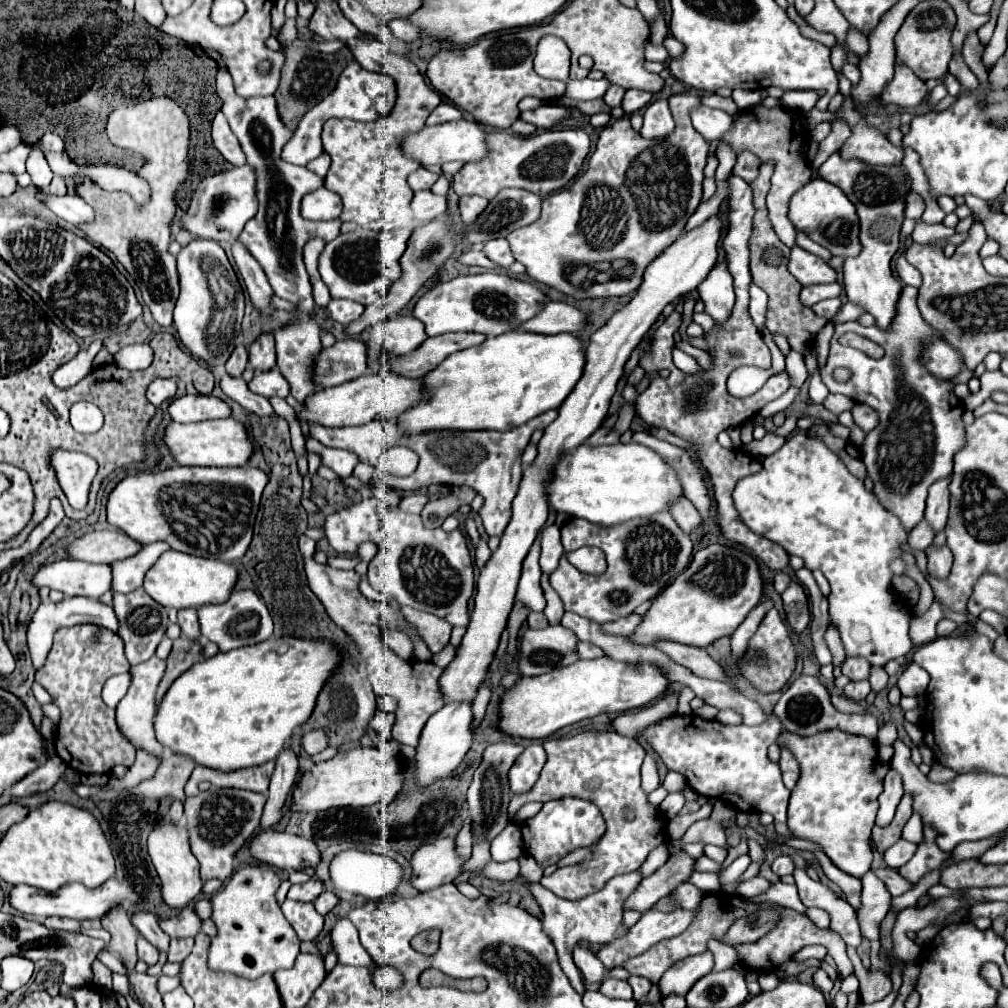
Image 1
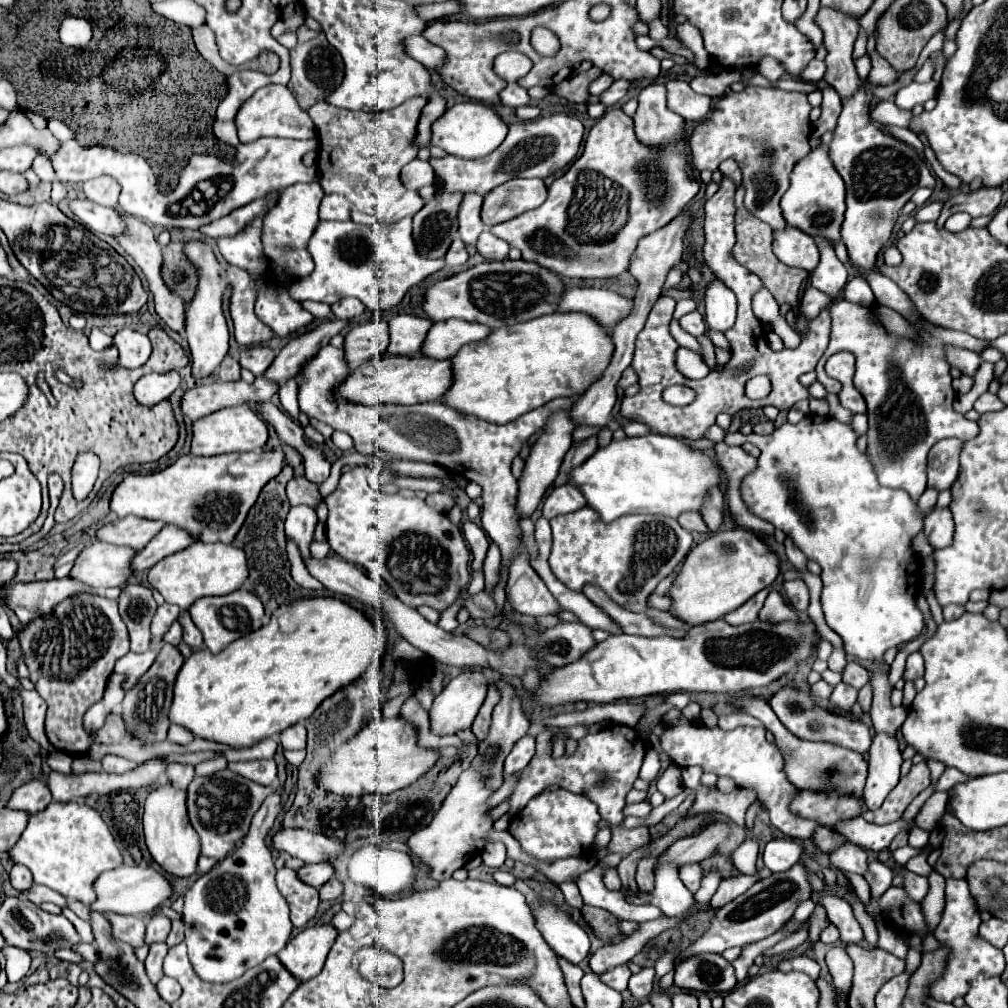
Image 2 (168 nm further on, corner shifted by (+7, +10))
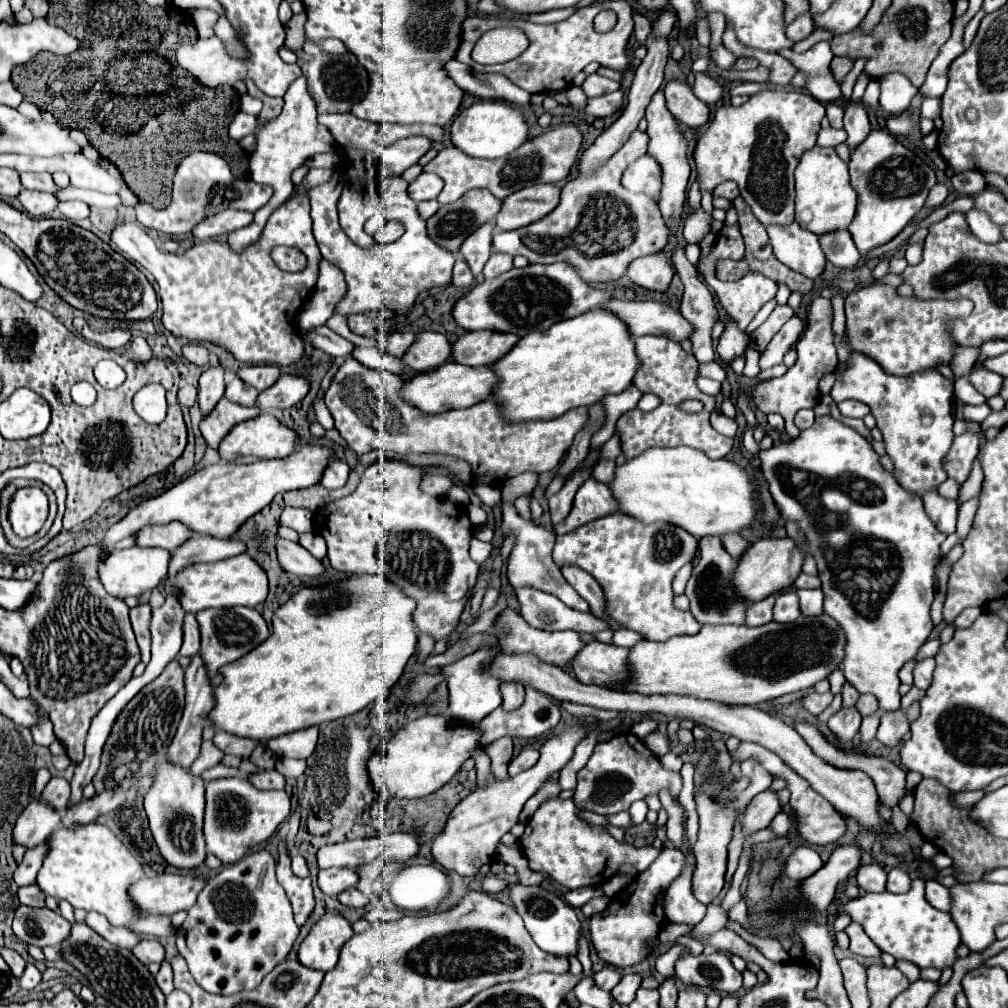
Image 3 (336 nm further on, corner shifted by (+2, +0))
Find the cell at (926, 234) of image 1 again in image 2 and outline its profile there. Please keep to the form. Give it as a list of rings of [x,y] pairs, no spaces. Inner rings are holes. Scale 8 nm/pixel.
[[[954,213],[948,221],[946,221],[946,229],[948,231],[964,231],[970,227],[972,217],[968,213]]]

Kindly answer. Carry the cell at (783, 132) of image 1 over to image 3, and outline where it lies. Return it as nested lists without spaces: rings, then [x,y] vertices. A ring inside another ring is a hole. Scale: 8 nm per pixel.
[[[771,89],[753,95],[745,105],[719,105],[709,129],[699,137],[693,159],[697,165],[697,181],[701,191],[713,191],[719,183],[731,179],[739,185],[741,197],[753,209],[753,215],[763,223],[793,223],[793,199],[795,199],[795,167],[801,155],[815,147],[817,133],[821,129],[821,119],[825,117],[825,107],[821,101],[803,91],[781,91]]]

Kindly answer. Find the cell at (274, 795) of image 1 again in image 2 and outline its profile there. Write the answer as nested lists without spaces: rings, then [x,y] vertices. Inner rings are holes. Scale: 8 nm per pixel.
[[[280,785],[254,815],[244,843],[216,863],[208,873],[184,893],[184,943],[194,973],[208,983],[228,983],[242,977],[248,969],[276,955],[290,939],[292,923],[286,899],[274,881],[274,857],[266,843],[268,831],[280,811]]]

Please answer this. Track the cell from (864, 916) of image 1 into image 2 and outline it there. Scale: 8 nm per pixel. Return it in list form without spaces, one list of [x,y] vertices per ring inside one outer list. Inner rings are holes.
[[[880,861],[870,863],[870,869],[866,873],[866,881],[868,881],[874,897],[880,897],[892,885],[892,879],[894,879],[894,871],[886,863],[880,863]]]

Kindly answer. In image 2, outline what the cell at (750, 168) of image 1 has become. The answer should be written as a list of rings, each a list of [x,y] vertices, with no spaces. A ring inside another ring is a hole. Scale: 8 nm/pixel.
[[[724,161],[720,167],[718,167],[720,171],[722,171],[722,175],[724,177],[728,177],[728,179],[732,179],[736,185],[740,185],[740,179],[742,179],[742,173],[740,173],[740,169],[738,169],[738,163],[736,161]]]

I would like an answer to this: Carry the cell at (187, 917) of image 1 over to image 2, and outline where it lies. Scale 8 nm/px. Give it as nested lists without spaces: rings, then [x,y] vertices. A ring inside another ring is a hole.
[[[152,915],[152,919],[148,921],[146,925],[146,945],[152,945],[152,943],[160,943],[160,941],[166,941],[170,933],[170,919],[164,917],[164,915]]]

